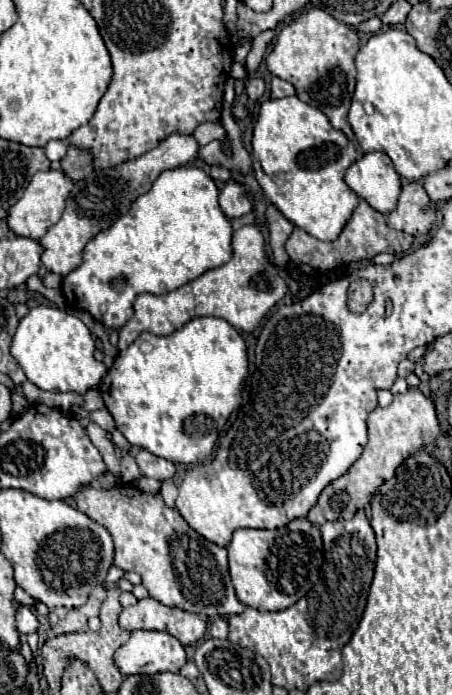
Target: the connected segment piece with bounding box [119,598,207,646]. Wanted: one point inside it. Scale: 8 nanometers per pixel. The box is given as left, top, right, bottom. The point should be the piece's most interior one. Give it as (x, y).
(148, 614)

